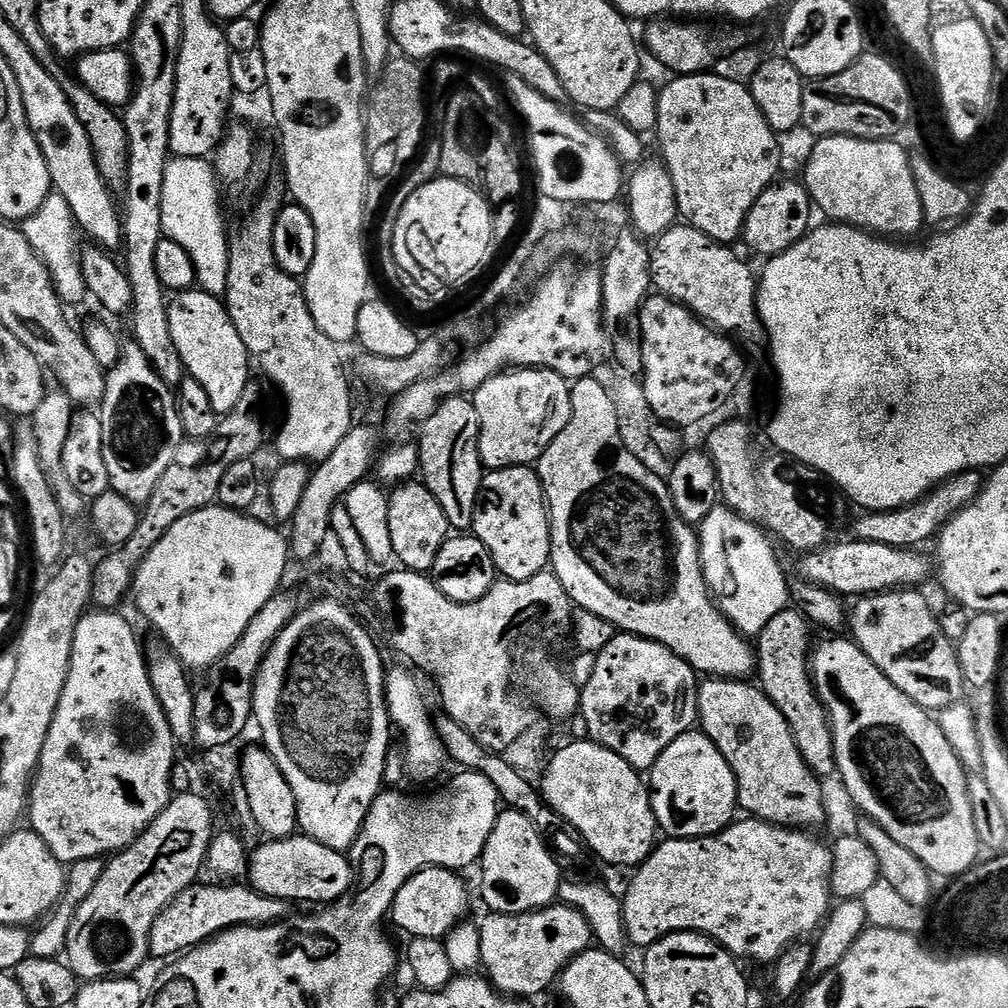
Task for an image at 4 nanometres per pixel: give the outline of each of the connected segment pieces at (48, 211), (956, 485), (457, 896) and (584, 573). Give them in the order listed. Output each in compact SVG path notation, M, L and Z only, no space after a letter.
M50 194L46 198L46 202L42 202L40 209L29 220L23 221L22 231L30 242L30 246L34 246L34 250L48 267L48 273L61 301L65 305L71 306L71 304L78 303L80 299L85 299L88 287L82 278L82 270L80 269L80 253L78 243L76 244L78 227L66 198Z
M980 470L959 472L957 476L951 476L950 478L940 481L932 491L927 492L921 500L916 500L913 504L905 504L902 508L891 508L889 512L865 511L853 522L851 535L858 540L882 542L882 546L894 546L895 548L915 549L917 546L924 546L920 544L926 543L927 540L929 540L929 542L935 541L940 529L979 494L981 488L984 487L985 479L985 473Z
M423 868L418 874L414 874L398 890L398 894L392 903L390 913L391 923L396 923L404 932L409 932L409 937L421 936L443 941L444 937L465 919L464 911L468 908L468 888L459 880L457 873L450 868Z
M589 378L575 381L571 385L571 390L572 413L570 414L570 422L566 422L562 434L558 434L558 438L554 438L554 442L550 442L550 446L540 455L538 461L538 475L541 484L544 485L544 499L548 505L548 518L552 525L550 568L562 582L569 600L577 609L602 618L606 623L614 625L621 633L641 636L666 646L671 652L678 654L678 658L686 661L697 674L725 680L744 680L751 677L748 675L753 675L756 672L756 653L753 645L741 636L735 626L721 614L711 592L708 590L708 583L704 580L704 567L700 561L700 537L697 529L686 523L678 514L678 510L670 498L670 490L666 480L652 474L638 458L634 458L634 455L630 454L630 451L623 446L622 439L619 437L618 418L615 416L614 406L611 405L610 398L602 390L602 386L593 378Z

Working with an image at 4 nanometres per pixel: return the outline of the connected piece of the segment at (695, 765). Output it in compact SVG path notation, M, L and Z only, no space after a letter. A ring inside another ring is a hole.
M703 730L682 734L662 750L650 770L650 791L659 831L674 840L715 836L733 823L738 812L734 770Z

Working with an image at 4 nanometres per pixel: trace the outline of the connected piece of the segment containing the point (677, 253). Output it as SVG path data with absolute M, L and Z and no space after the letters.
M677 222L666 234L657 236L651 245L652 286L661 296L677 300L705 324L737 341L749 340L763 345L766 340L764 323L756 309L758 280L748 264L729 245L714 242L702 230Z

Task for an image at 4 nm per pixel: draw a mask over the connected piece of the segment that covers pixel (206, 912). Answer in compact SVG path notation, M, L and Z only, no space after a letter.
M197 882L182 890L182 894L178 894L178 898L174 898L174 902L170 902L166 910L162 910L162 914L158 914L158 918L152 923L150 937L150 952L153 957L167 961L199 948L228 928L242 928L249 924L276 924L289 915L289 901L259 896L247 883L204 883Z

